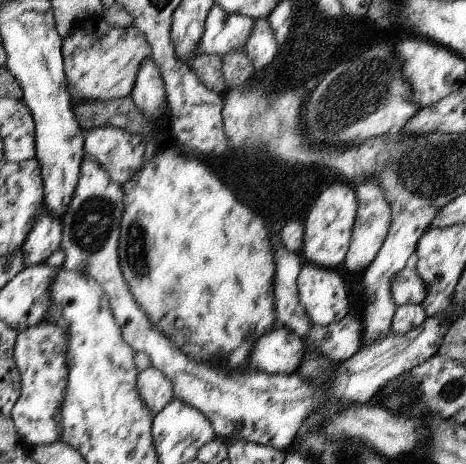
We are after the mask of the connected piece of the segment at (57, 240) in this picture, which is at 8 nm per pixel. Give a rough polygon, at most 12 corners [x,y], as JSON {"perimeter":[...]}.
{"perimeter":[[42,209],[21,249],[25,268],[60,247],[61,220]]}

